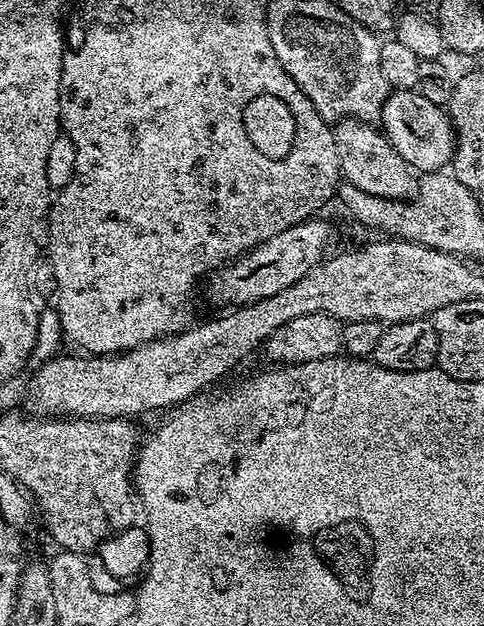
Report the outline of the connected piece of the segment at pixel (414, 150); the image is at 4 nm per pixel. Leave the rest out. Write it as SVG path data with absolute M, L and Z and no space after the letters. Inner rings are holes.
M394 90L382 109L380 125L394 150L418 173L442 171L452 161L455 131L446 109L421 96L418 90Z

